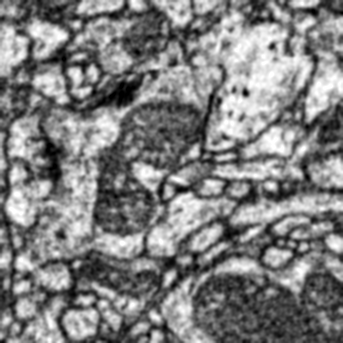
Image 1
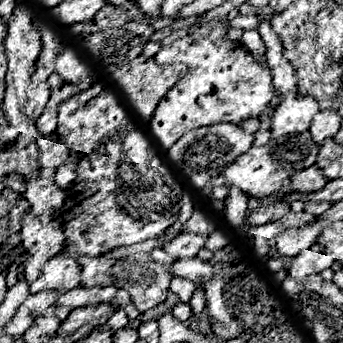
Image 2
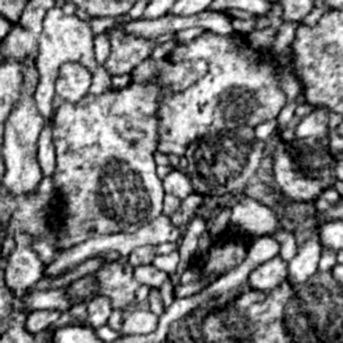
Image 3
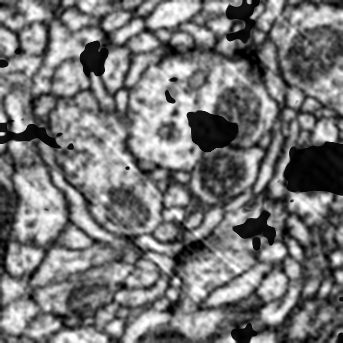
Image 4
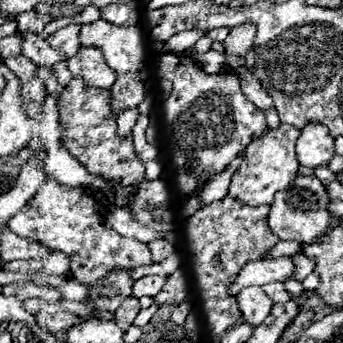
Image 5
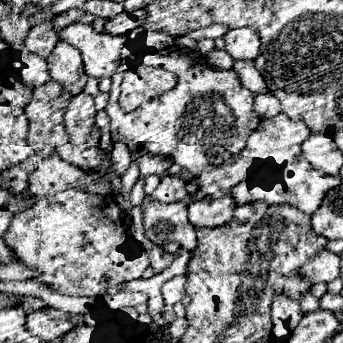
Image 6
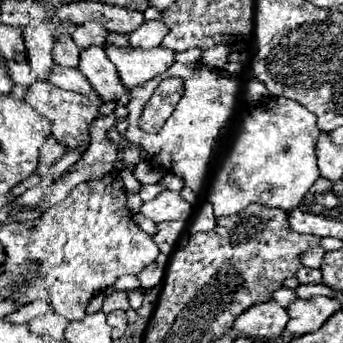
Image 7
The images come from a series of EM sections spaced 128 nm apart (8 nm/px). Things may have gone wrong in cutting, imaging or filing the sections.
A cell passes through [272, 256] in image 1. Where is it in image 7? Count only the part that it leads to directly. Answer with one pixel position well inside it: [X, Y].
[265, 321]

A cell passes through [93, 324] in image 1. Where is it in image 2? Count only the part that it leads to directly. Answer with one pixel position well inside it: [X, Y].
[80, 318]

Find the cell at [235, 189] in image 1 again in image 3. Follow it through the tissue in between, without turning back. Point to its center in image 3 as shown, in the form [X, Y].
[188, 209]

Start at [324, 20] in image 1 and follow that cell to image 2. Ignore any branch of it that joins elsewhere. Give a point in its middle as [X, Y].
[334, 58]

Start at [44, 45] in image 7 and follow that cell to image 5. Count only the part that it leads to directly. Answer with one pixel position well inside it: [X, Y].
[32, 21]

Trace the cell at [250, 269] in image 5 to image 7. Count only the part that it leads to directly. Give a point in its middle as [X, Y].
[312, 259]

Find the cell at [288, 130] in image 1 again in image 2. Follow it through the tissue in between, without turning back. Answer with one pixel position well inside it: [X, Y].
[194, 163]

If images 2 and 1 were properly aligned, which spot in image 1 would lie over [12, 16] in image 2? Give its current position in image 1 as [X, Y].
[0, 45]

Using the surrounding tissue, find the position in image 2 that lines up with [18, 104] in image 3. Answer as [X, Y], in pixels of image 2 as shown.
[18, 87]

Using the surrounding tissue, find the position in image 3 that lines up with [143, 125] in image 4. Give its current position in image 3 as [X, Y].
[137, 118]

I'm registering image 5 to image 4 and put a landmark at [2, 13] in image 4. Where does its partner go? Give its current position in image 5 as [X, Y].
[17, 8]

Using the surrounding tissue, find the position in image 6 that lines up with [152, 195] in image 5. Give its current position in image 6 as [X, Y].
[142, 203]

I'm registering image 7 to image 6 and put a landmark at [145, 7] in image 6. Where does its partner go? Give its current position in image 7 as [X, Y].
[177, 17]

